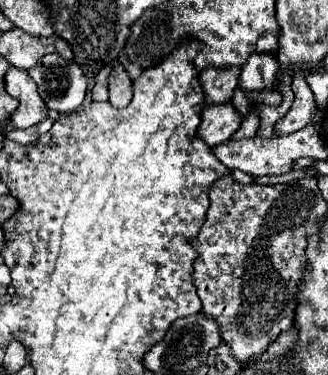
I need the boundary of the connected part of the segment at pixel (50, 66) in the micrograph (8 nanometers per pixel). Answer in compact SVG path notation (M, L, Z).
M59 53L45 55L45 59L29 69L29 75L37 83L39 93L49 109L71 113L85 99L87 79L81 67L77 63L65 61Z

